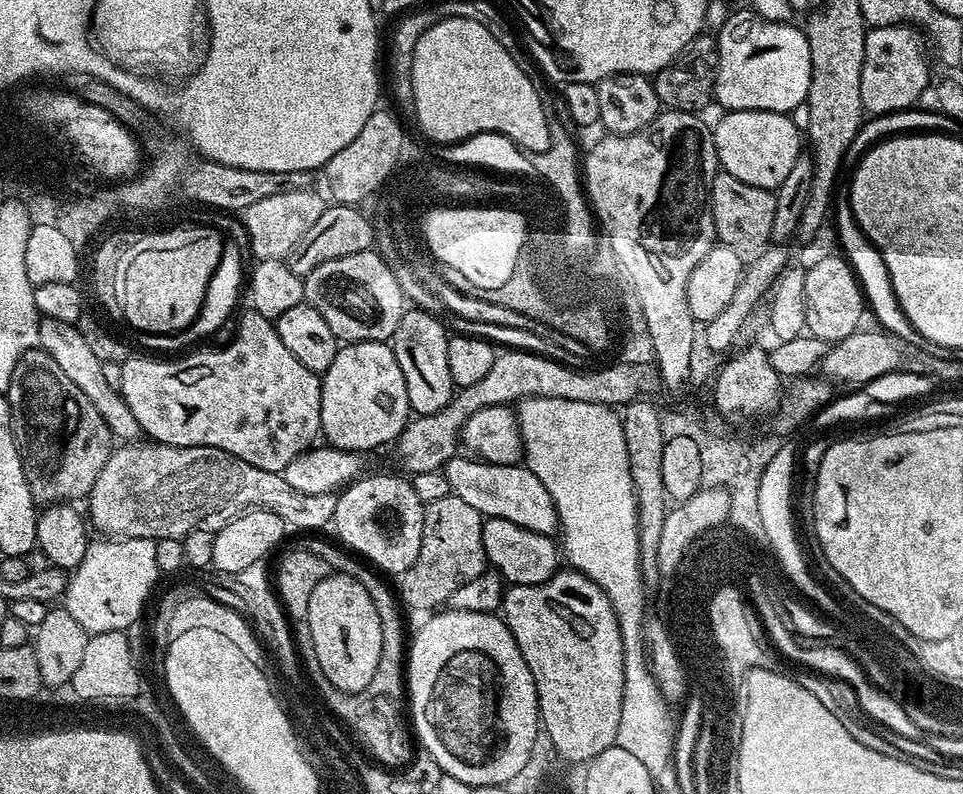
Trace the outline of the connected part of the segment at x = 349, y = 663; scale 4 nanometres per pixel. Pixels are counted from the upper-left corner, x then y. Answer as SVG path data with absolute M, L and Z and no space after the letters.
M344 576L324 580L324 584L312 592L312 636L316 636L316 653L320 655L319 675L324 675L323 679L339 692L363 694L366 686L370 686L370 678L374 678L374 670L378 670L378 660L382 658L380 624L376 624L372 600L364 596L364 588L360 588L360 584L352 584L352 580L344 580Z

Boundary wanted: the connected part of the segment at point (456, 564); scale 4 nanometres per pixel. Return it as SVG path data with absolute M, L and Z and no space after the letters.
M451 494L424 505L422 546L418 546L418 558L414 558L414 566L410 566L410 570L398 576L398 600L403 607L405 604L423 614L443 609L451 601L454 590L466 586L466 582L474 582L474 578L486 571L488 559L482 546L485 517L480 516L476 508L479 507L473 501Z

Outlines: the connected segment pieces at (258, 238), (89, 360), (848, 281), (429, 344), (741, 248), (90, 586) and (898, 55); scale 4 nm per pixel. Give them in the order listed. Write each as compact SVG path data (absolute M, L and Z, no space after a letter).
M311 187L300 189L288 189L284 193L267 195L259 199L243 213L244 232L248 235L247 251L256 255L257 261L284 260L298 246L302 234L322 218L326 207L323 195L312 192Z
M45 316L40 321L38 338L40 339L39 347L43 348L46 354L50 354L50 358L54 358L54 362L58 362L58 366L66 374L66 378L70 378L70 382L74 382L74 386L78 386L78 390L82 390L82 394L86 394L86 398L90 398L90 402L94 402L94 410L98 410L98 414L102 414L102 422L106 422L113 437L120 442L139 441L142 433L138 426L138 418L132 413L130 406L126 406L119 391L110 386L110 382L106 382L105 376L102 375L104 361L90 350L89 344L79 333L77 325L70 322L58 322L56 318Z
M843 255L824 256L806 271L806 329L811 335L835 342L854 334L861 327L860 319L866 316L866 301L852 265Z
M415 306L409 307L398 322L398 330L394 330L390 341L394 358L398 358L398 366L402 366L402 378L406 378L409 409L416 416L429 416L442 410L454 395L449 359L446 356L450 332L440 322L440 316L432 316Z
M720 170L712 183L710 202L719 243L730 246L741 254L755 254L772 240L770 226L774 226L775 191L750 186L750 182L742 182L734 178L734 174Z
M100 538L89 543L82 562L71 573L64 589L62 606L89 632L123 632L141 619L140 611L162 573L154 558L154 540L117 540Z
M910 24L869 27L864 34L862 62L862 106L865 113L883 114L911 109L930 86L928 80L928 48L926 36Z

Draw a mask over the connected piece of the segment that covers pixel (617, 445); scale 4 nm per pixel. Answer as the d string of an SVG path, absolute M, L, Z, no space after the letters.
M530 396L518 404L518 419L520 422L520 437L524 442L523 463L534 474L538 474L538 482L546 486L548 500L556 507L556 516L560 519L560 528L564 531L564 544L562 540L562 556L569 565L575 566L579 571L589 575L599 584L601 590L610 598L614 606L614 614L618 618L618 626L622 634L622 658L624 659L624 689L622 690L622 709L625 711L625 721L616 721L616 743L615 747L627 750L632 757L638 758L646 770L650 770L653 778L660 778L672 767L672 745L674 743L674 716L671 716L670 705L664 699L663 694L658 690L658 682L654 682L654 674L648 669L648 653L644 642L644 587L646 581L643 572L640 570L640 543L638 542L638 510L636 509L636 491L630 474L630 458L626 448L626 438L622 432L622 419L615 407L606 404L595 404L594 402L574 402L570 398L550 398L549 396Z

